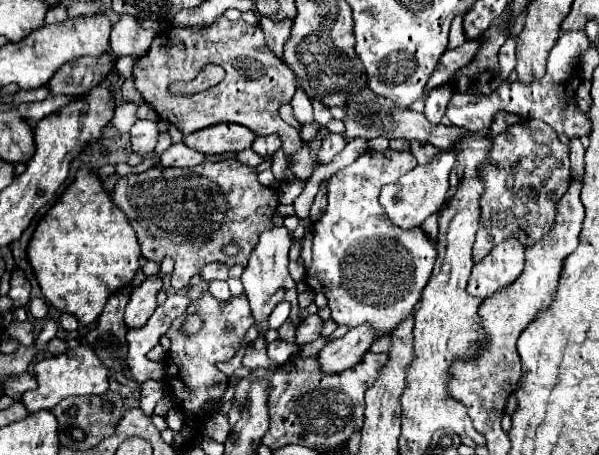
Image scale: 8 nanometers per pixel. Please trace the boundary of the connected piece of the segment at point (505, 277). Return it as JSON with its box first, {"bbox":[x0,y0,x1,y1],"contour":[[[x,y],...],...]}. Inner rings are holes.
{"bbox":[468,239,524,297],"contour":[[[506,239],[496,245],[488,257],[474,263],[468,293],[472,297],[492,297],[508,283],[514,283],[524,269],[524,247],[516,239]]]}

